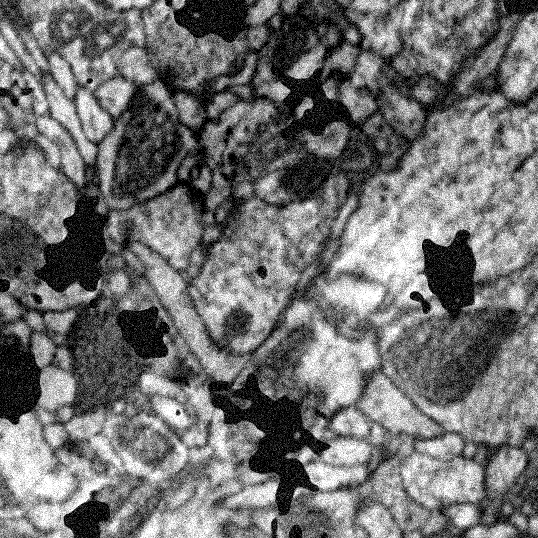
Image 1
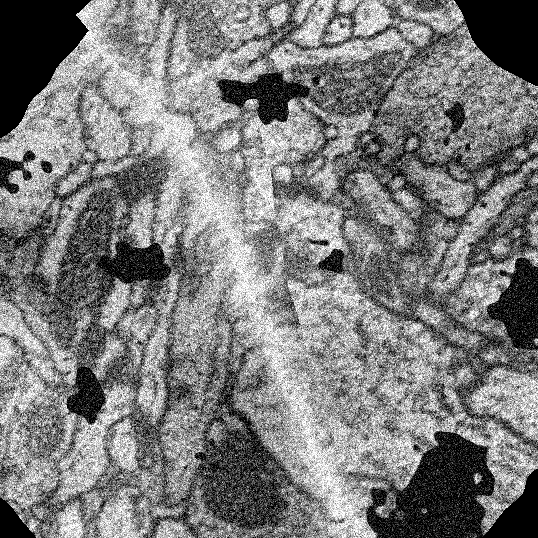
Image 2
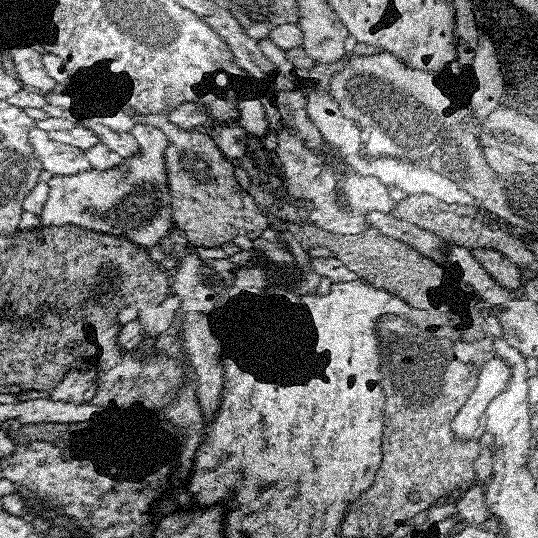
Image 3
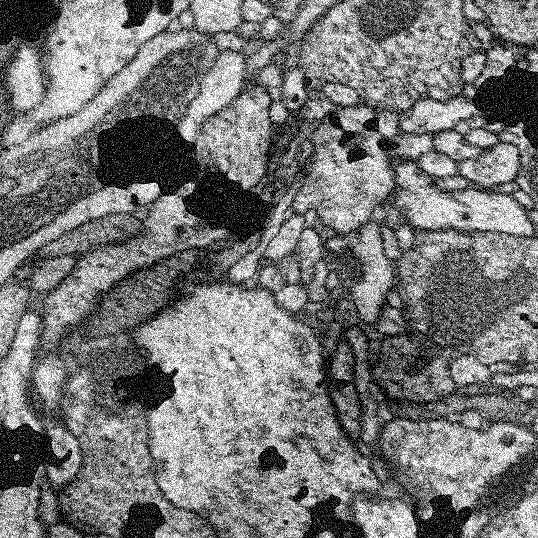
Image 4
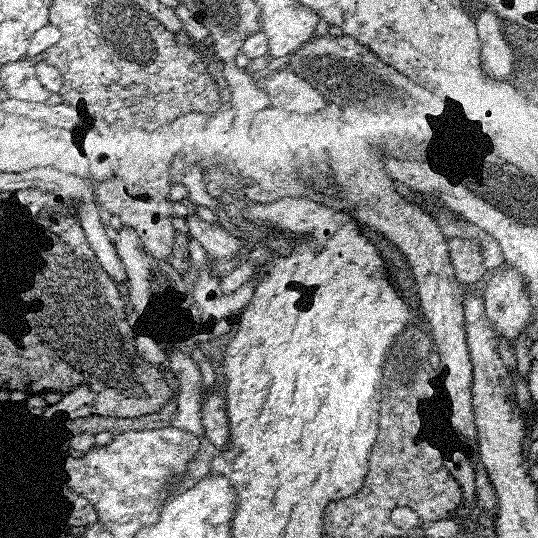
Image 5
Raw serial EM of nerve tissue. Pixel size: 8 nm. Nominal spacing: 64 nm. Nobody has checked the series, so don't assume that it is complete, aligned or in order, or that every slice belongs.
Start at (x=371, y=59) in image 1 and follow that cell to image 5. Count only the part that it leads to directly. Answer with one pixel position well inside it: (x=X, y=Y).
(x=82, y=443)

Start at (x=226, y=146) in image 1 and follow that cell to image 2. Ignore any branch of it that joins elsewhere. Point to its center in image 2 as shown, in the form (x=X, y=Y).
(x=452, y=197)

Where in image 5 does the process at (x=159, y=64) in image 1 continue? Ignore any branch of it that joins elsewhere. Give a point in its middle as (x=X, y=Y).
(x=57, y=313)

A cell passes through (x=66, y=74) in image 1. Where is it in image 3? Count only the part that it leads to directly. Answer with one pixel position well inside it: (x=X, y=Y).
(x=81, y=137)

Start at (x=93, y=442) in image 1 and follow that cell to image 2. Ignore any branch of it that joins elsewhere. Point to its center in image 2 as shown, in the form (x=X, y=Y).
(x=72, y=183)

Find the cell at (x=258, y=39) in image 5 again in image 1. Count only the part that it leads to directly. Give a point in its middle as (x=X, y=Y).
(x=41, y=347)

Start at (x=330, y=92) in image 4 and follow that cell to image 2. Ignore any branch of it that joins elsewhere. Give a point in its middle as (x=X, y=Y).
(x=247, y=53)

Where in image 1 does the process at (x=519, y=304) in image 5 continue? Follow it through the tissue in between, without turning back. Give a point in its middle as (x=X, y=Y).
(x=430, y=481)

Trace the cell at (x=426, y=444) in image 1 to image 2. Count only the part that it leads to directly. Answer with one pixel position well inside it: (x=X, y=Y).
(x=175, y=536)

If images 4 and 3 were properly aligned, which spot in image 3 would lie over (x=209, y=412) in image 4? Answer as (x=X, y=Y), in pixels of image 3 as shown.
(x=335, y=389)

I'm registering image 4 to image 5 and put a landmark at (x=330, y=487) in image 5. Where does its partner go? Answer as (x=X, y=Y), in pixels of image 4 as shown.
(x=202, y=497)

